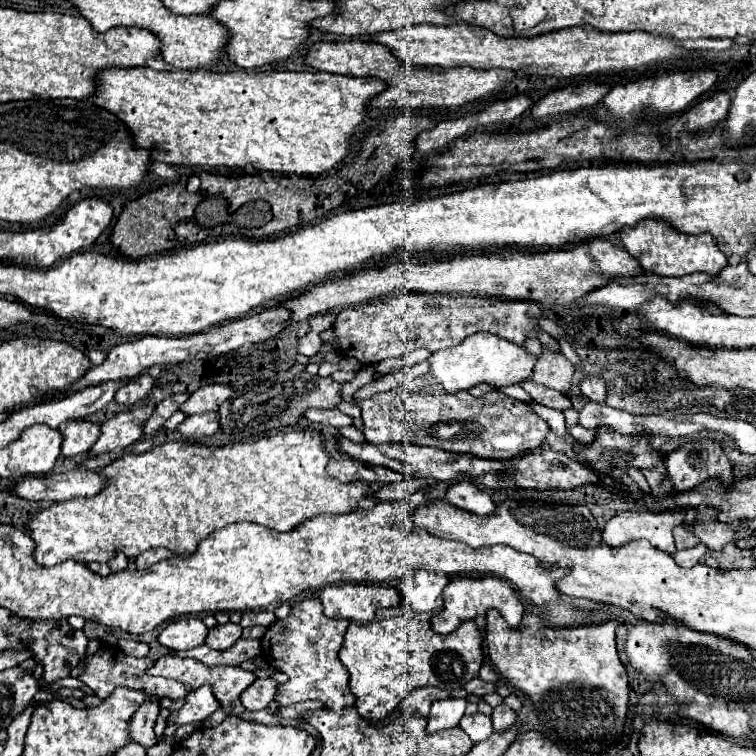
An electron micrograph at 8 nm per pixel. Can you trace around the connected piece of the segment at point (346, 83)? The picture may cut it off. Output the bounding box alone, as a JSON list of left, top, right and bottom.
[92,66,388,176]

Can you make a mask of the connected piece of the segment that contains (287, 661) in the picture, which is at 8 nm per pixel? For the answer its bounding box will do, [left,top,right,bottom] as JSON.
[262,600,354,708]

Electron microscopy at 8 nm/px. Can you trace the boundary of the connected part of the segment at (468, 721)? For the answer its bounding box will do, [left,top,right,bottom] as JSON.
[460,712,494,742]

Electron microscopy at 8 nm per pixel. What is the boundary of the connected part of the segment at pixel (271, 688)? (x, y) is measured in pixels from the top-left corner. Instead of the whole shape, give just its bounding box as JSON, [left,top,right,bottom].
[240,678,278,710]

